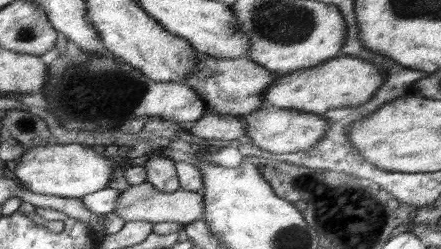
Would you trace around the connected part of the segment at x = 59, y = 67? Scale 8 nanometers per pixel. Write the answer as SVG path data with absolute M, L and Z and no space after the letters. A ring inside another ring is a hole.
M72 41L67 43L58 58L48 64L48 76L42 93L48 103L46 111L54 115L62 127L102 133L104 137L110 135L110 132L118 136L126 123L138 123L138 118L143 117L173 121L187 131L200 120L202 114L208 112L200 95L185 83L155 82L138 68L108 52L90 54ZM52 103L58 103L58 109Z

